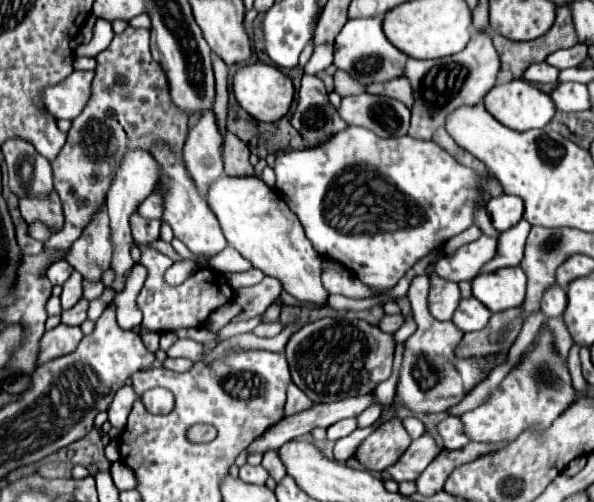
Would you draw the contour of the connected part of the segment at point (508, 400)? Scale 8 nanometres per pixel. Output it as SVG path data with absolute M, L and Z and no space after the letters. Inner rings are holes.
M544 331L540 335L538 347L506 375L506 379L492 393L492 397L482 407L464 413L460 419L466 427L466 435L472 441L482 441L482 443L514 441L524 429L546 429L546 425L552 425L552 421L574 399L576 395L566 361L558 357L552 345L552 335Z

